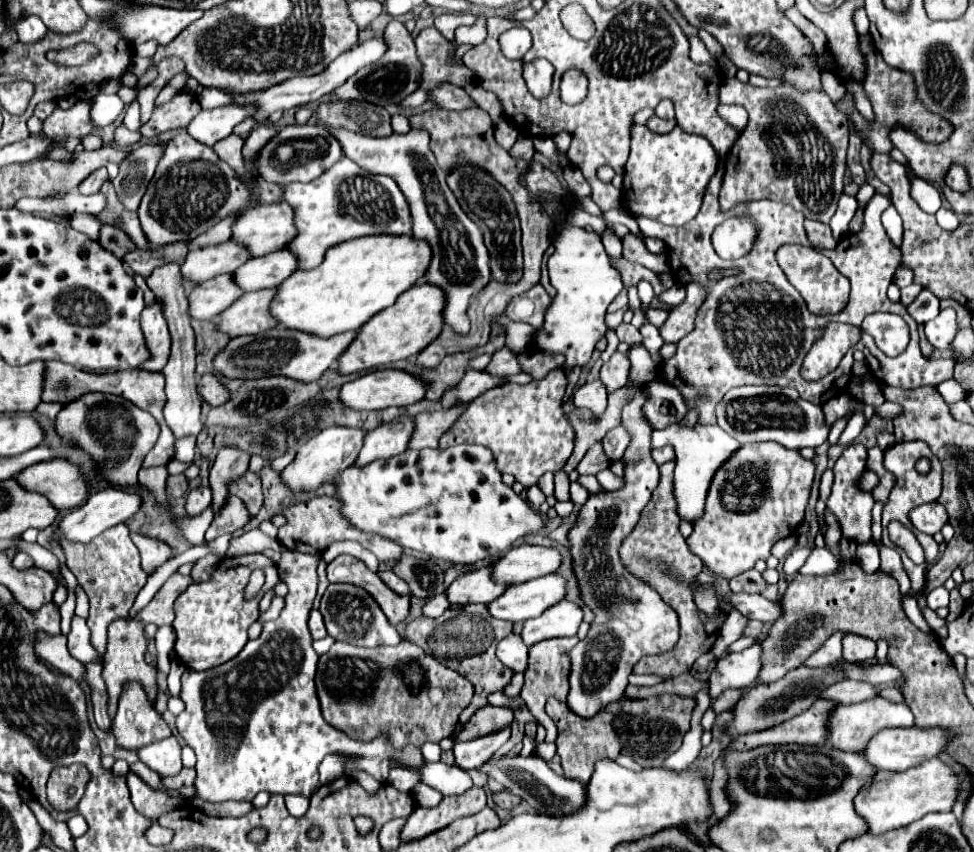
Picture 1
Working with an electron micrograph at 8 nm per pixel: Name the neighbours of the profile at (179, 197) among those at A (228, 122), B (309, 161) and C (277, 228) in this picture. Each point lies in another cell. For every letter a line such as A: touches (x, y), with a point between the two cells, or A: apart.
A: touches (197, 140)
B: touches (257, 169)
C: touches (260, 204)

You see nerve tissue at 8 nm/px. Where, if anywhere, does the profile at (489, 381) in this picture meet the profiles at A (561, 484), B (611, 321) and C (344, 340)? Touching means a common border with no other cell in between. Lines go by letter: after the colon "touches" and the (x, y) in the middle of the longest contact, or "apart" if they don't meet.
A: apart
B: apart
C: apart

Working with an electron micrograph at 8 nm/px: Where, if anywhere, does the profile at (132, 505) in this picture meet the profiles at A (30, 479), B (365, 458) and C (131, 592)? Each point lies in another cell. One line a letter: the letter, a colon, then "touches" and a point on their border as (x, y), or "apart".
A: touches (81, 504)
B: apart
C: touches (93, 538)

